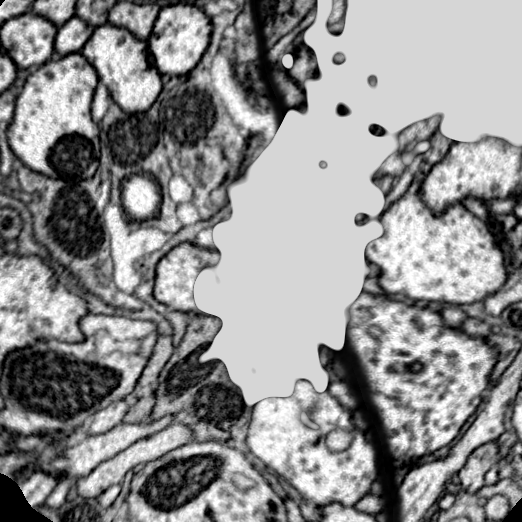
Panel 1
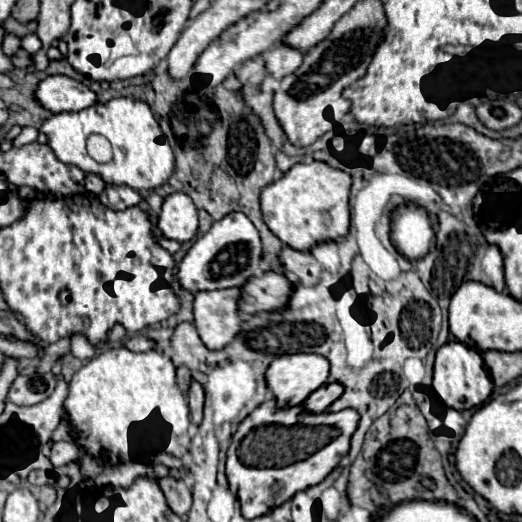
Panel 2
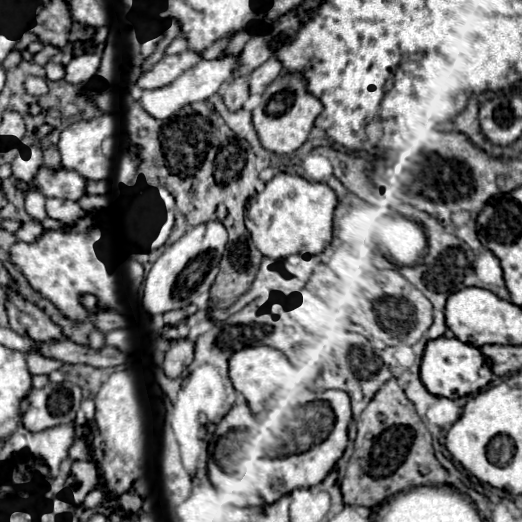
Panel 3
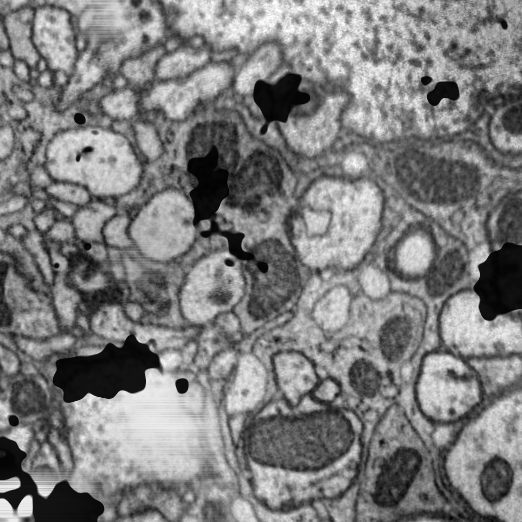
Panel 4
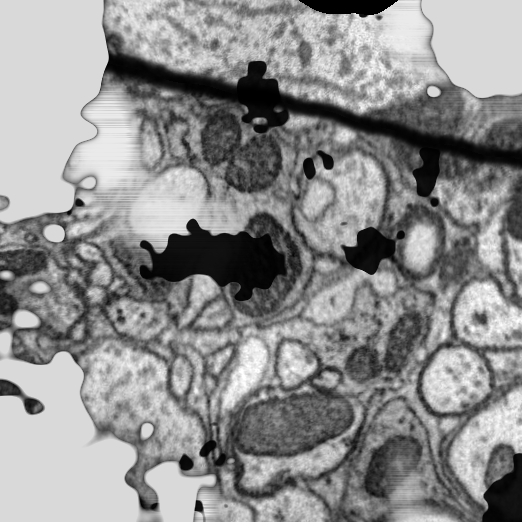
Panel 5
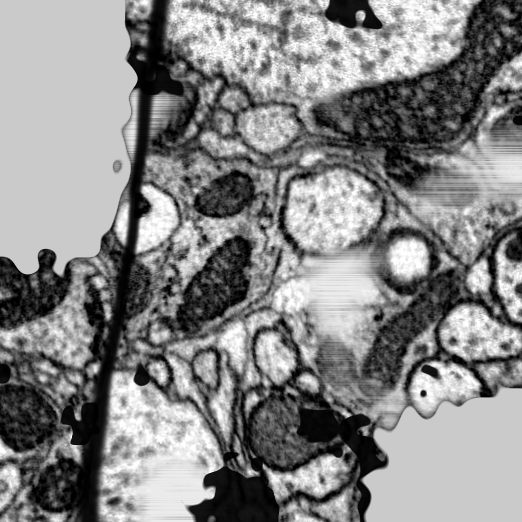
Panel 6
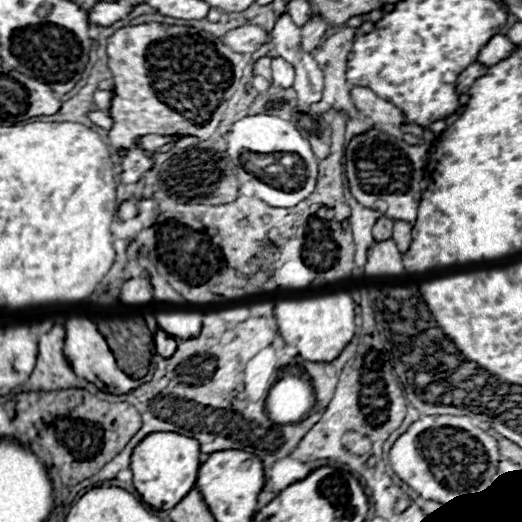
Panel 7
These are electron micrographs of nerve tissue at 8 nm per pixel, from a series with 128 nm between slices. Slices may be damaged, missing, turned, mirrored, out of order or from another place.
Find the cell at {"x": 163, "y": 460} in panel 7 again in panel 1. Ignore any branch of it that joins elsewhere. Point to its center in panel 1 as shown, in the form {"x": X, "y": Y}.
{"x": 180, "y": 35}

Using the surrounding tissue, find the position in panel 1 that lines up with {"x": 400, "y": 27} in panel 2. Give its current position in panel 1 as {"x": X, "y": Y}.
{"x": 3, "y": 361}

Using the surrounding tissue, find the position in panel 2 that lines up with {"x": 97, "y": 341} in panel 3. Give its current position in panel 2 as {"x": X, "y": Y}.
{"x": 67, "y": 340}

